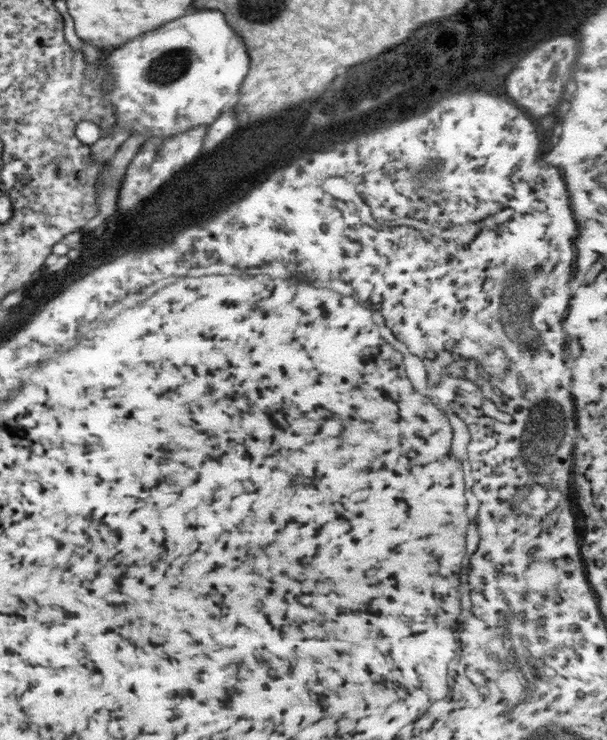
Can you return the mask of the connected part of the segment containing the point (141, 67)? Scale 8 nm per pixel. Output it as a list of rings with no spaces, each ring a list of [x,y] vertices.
[[[216,10],[184,16],[108,54],[108,68],[112,77],[107,95],[108,100],[112,100],[111,104],[116,106],[118,125],[132,130],[132,135],[142,134],[148,139],[178,136],[192,128],[214,125],[224,112],[239,104],[242,94],[240,86],[244,84],[252,64],[244,38],[230,28],[226,14]]]

